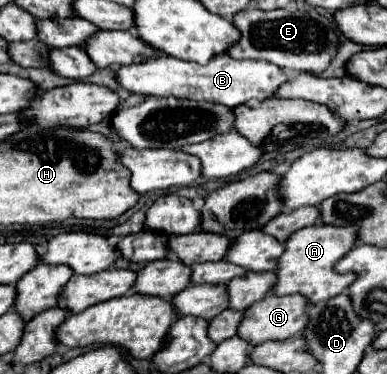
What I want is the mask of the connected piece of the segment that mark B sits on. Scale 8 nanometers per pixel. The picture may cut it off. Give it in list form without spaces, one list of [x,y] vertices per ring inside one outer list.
[[[169,55],[147,59],[141,63],[115,67],[117,81],[131,93],[137,95],[155,95],[155,97],[177,97],[177,99],[193,99],[193,101],[213,101],[229,107],[237,107],[249,99],[271,99],[275,97],[279,85],[283,85],[289,77],[283,69],[269,61],[237,61],[229,55],[217,55],[207,65],[199,65],[193,61],[181,61]]]

